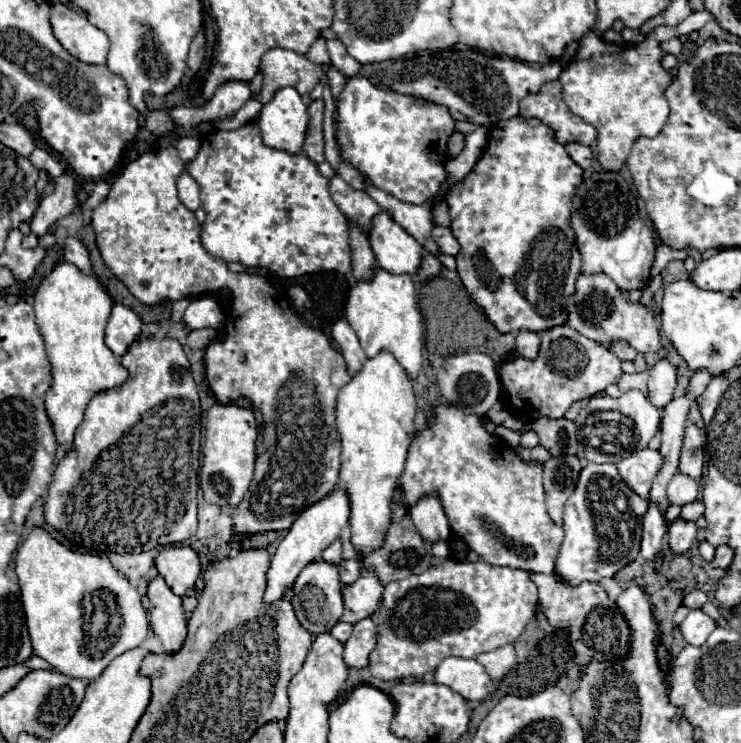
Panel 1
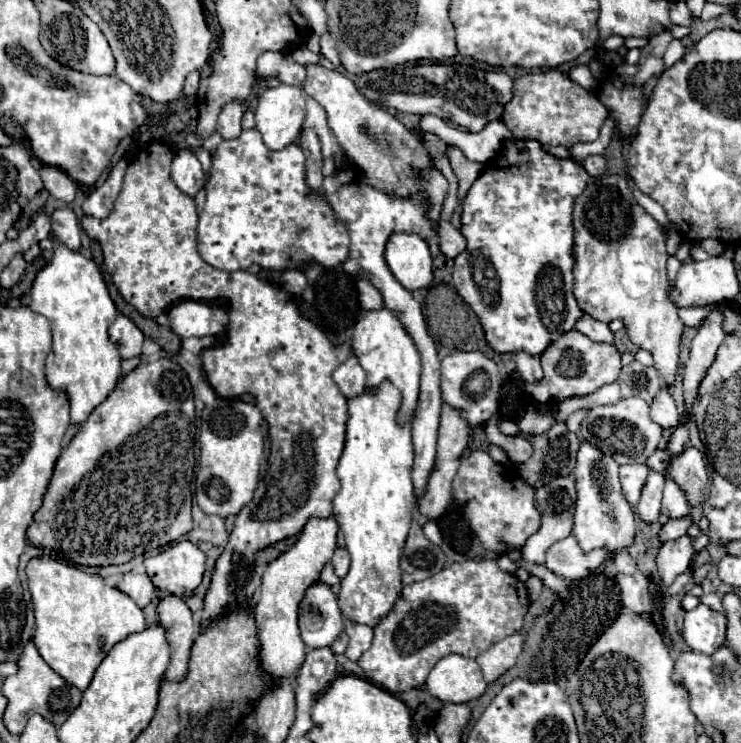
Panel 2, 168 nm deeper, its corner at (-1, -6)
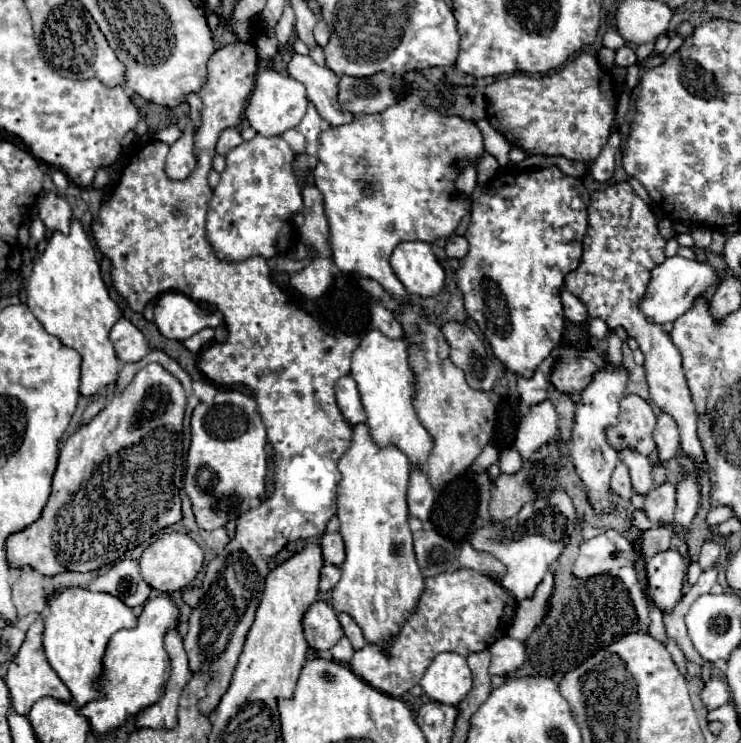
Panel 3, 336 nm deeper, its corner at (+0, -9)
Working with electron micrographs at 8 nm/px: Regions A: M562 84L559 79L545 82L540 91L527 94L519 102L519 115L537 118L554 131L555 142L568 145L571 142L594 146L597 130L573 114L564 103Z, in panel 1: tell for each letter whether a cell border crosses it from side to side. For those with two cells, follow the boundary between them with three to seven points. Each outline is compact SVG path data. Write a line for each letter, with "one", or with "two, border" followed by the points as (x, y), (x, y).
A: one

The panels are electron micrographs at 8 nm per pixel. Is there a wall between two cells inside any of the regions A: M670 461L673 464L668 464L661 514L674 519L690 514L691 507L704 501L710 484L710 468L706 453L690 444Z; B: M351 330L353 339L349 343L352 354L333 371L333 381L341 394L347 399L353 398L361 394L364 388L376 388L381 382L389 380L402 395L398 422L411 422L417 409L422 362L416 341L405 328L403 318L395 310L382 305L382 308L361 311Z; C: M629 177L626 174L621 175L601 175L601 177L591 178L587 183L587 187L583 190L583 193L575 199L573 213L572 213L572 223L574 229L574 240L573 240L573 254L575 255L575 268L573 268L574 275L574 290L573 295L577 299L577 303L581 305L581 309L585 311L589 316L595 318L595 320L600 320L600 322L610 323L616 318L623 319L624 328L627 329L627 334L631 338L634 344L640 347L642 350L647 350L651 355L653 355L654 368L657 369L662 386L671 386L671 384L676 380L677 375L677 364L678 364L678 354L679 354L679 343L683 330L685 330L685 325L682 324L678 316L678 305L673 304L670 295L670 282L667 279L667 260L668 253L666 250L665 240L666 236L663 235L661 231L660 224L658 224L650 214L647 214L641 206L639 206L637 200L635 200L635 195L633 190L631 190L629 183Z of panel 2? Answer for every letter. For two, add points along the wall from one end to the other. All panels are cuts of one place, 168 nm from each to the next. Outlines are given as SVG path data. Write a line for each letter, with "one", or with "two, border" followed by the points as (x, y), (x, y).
A: two, border (668, 477), (684, 493), (687, 501), (692, 506)
B: two, border (352, 353), (364, 369), (366, 386)
C: one

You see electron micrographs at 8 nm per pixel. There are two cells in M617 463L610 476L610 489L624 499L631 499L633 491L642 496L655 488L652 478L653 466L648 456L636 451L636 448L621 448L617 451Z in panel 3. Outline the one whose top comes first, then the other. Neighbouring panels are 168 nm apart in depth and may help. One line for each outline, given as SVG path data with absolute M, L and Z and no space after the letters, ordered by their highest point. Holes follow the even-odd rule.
M621 448L617 455L619 462L628 467L634 492L646 496L648 491L655 488L651 475L653 466L648 456L636 451L636 448Z
M622 462L617 463L612 476L610 476L610 489L624 499L631 499L633 494L632 482L628 467L624 466Z

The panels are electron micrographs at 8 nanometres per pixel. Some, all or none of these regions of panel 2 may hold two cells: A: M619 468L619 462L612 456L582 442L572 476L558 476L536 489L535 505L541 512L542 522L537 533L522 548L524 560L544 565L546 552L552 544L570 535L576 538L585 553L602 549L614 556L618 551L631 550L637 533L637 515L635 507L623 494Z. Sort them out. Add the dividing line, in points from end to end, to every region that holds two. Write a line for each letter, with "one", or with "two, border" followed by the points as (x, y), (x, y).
A: two, border (572, 475), (575, 481), (576, 494), (572, 513), (572, 534)

